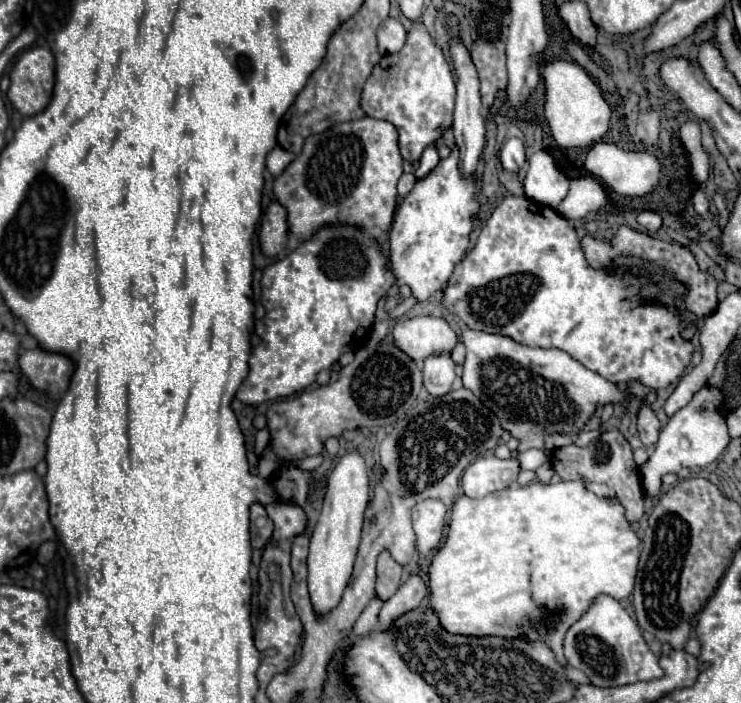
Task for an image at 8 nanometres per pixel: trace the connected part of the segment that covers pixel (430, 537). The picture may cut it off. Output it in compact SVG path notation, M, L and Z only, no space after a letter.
M422 500L412 508L412 524L416 532L416 546L422 554L422 558L436 550L442 540L442 528L444 528L444 516L446 506L440 500Z

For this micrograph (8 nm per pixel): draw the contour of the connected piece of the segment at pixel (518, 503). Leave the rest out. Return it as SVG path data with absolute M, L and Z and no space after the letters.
M574 480L574 482L556 482L556 484L528 484L528 486L510 486L504 488L500 492L492 492L484 498L468 498L466 494L458 496L458 500L452 506L450 512L450 524L448 524L448 538L446 542L436 550L430 568L428 568L428 590L430 590L430 600L428 606L430 610L434 610L434 614L440 620L440 626L450 632L450 634L460 634L460 636L500 636L500 638L508 638L508 640L516 640L516 638L524 638L528 642L542 642L546 644L554 656L556 662L566 670L568 678L572 682L578 684L588 684L588 678L568 666L564 654L562 654L562 642L566 632L570 630L572 624L576 624L586 610L592 606L592 602L600 596L612 596L614 600L624 600L630 596L632 588L634 588L634 578L636 578L636 566L638 566L638 556L640 556L640 540L638 534L634 530L634 526L628 524L628 520L624 520L624 508L620 508L620 504L616 500L602 500L598 496L594 496L592 492L588 492L582 484L582 480Z

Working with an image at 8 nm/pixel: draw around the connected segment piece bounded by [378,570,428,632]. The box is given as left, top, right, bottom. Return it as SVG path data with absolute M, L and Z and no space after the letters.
M418 570L412 572L412 576L406 580L406 584L402 584L398 588L398 592L384 602L382 610L380 610L380 616L378 616L378 624L380 624L380 630L386 632L392 628L392 624L402 618L406 612L418 608L422 604L422 600L426 598L428 590L426 590L426 584L422 582L422 578L418 576Z

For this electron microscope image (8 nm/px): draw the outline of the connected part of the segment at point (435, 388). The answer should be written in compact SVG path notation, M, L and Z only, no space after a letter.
M430 356L424 360L424 388L430 396L444 396L454 382L454 362L450 356Z

